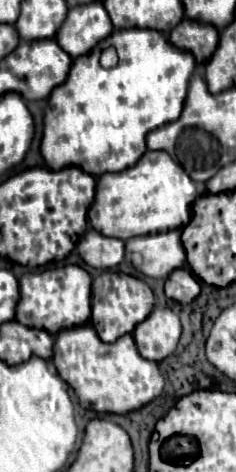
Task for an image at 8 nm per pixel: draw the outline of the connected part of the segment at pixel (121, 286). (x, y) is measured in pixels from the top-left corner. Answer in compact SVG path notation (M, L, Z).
M104 271L92 283L92 327L100 335L102 341L114 343L118 337L132 333L138 323L142 323L154 307L152 289L132 275L120 271Z

